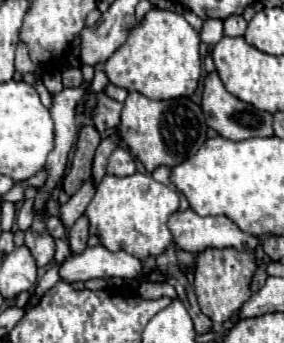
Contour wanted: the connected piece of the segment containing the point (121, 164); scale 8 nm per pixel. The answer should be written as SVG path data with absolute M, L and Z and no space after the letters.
M116 147L114 153L110 155L106 171L110 175L116 175L116 177L126 177L126 175L134 175L136 173L136 165L134 165L134 161L132 161L128 151Z

